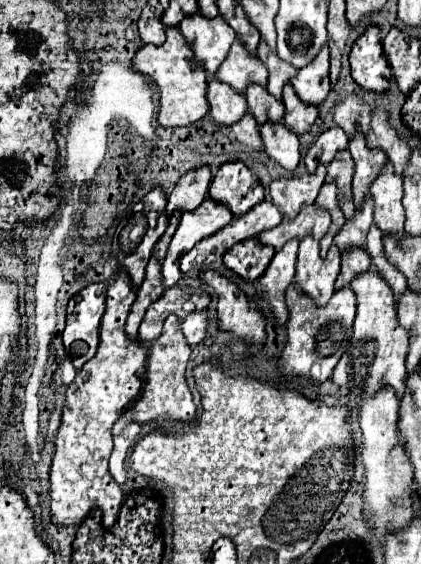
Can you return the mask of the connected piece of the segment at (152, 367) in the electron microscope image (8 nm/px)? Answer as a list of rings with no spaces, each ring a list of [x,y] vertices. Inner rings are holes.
[[[168,316],[166,322],[164,322],[164,332],[160,334],[158,340],[154,340],[150,344],[150,356],[148,356],[148,364],[146,364],[146,386],[144,386],[144,392],[140,396],[140,400],[128,408],[122,418],[116,420],[114,428],[112,428],[112,434],[120,434],[122,428],[130,422],[138,422],[138,424],[144,424],[144,422],[150,422],[150,420],[158,420],[162,416],[166,418],[176,418],[180,422],[192,422],[194,420],[194,414],[196,414],[196,406],[192,402],[192,394],[188,390],[188,384],[186,384],[186,364],[188,364],[188,358],[190,358],[190,346],[182,334],[182,328],[180,328],[180,318],[178,316]]]

